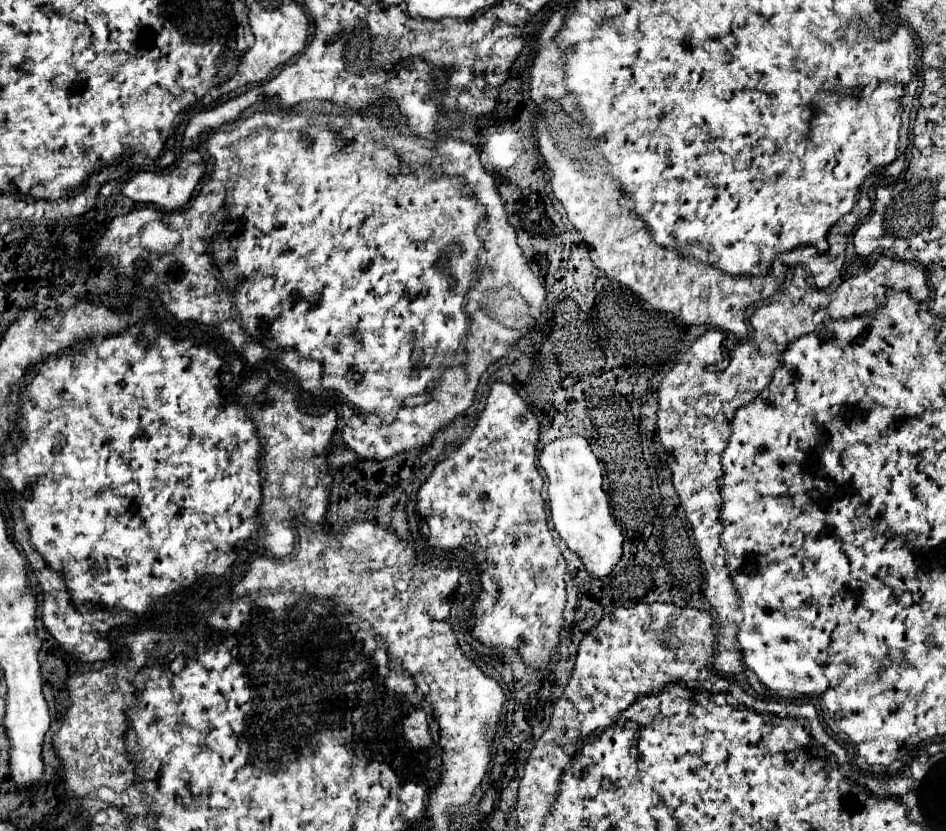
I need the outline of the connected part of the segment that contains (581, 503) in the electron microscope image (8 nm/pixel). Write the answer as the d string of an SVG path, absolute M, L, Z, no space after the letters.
M580 435L552 441L540 455L540 467L546 471L550 481L548 497L552 505L554 529L568 549L582 559L590 577L602 579L610 575L622 557L624 537L610 513L608 497L602 488L602 465L598 465L588 441Z

